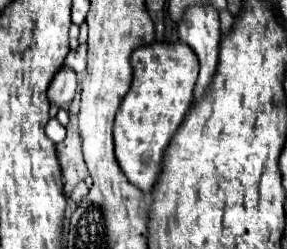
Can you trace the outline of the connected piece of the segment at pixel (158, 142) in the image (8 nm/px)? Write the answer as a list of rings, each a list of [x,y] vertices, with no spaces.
[[[154,41],[138,47],[130,61],[134,79],[114,119],[116,159],[128,181],[140,187],[140,191],[150,193],[150,185],[154,185],[160,171],[164,149],[168,147],[170,137],[180,127],[194,99],[198,57],[182,41]]]

